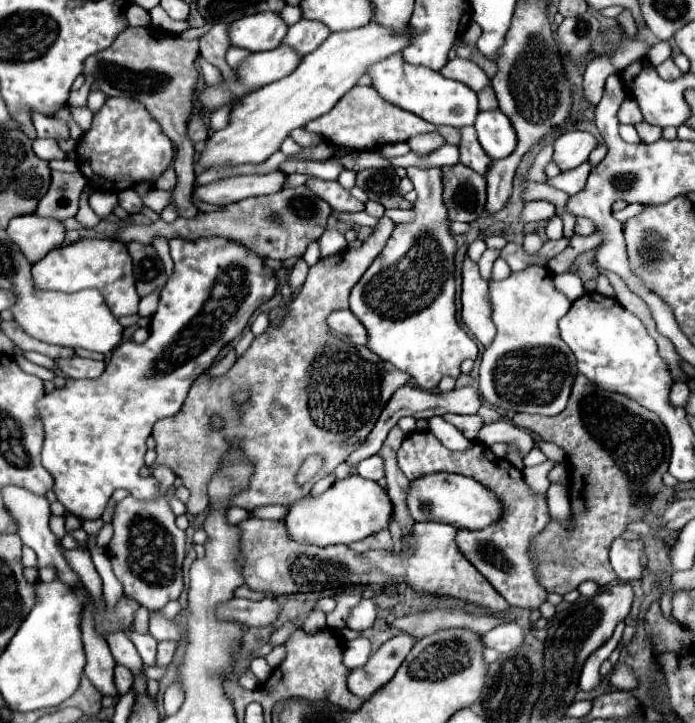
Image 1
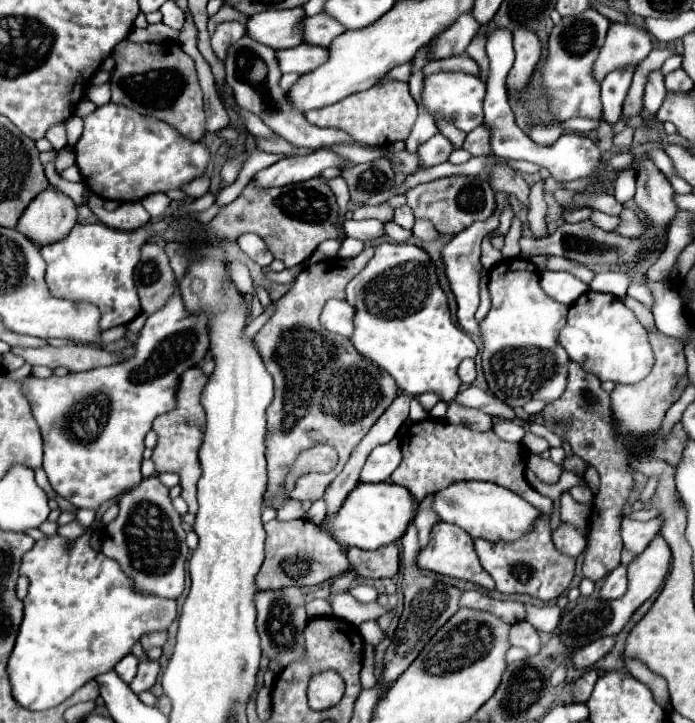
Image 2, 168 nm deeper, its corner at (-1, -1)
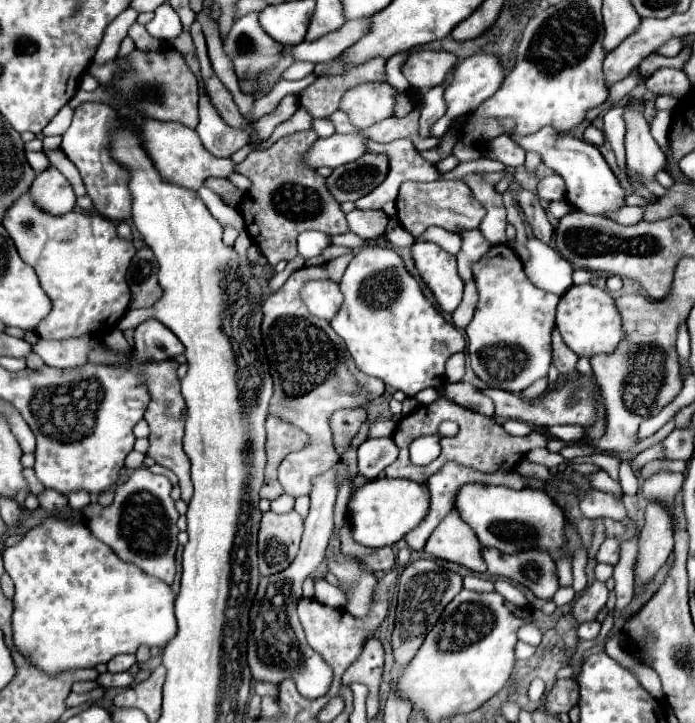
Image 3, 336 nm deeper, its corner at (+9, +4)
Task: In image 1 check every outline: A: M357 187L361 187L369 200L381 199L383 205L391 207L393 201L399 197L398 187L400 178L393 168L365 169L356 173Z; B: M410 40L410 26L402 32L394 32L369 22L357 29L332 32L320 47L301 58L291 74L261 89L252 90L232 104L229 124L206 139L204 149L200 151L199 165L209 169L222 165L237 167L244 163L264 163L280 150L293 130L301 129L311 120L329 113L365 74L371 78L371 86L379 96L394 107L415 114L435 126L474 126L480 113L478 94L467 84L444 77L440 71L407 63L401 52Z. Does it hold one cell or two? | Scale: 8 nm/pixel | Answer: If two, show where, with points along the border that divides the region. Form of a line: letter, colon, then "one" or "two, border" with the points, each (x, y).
A: one
B: two, border (400, 53), (394, 53), (373, 62), (366, 69), (366, 73)

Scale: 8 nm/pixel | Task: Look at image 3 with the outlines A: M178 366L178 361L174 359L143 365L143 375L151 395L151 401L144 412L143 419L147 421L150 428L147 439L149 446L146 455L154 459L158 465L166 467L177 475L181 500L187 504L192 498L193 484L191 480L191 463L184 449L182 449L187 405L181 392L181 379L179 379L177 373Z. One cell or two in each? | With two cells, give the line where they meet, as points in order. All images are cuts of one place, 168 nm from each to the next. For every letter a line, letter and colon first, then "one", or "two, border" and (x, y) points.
A: one

